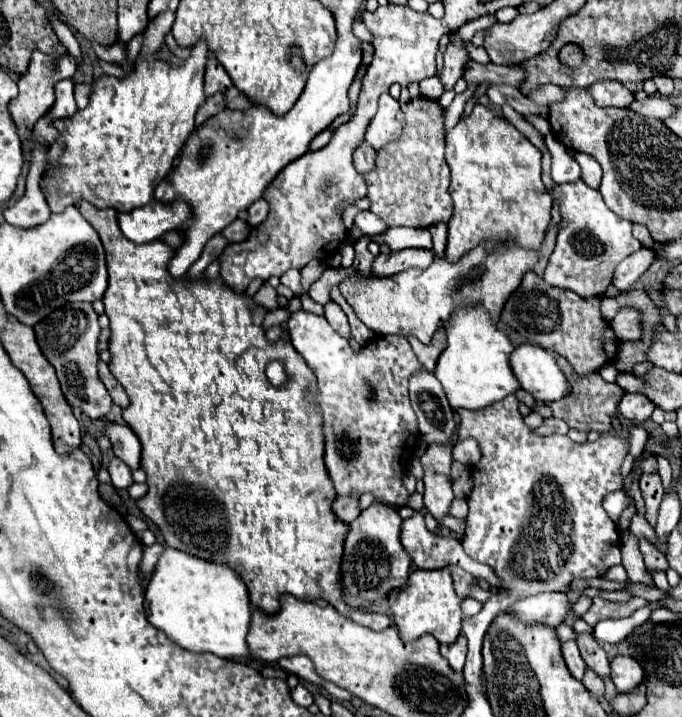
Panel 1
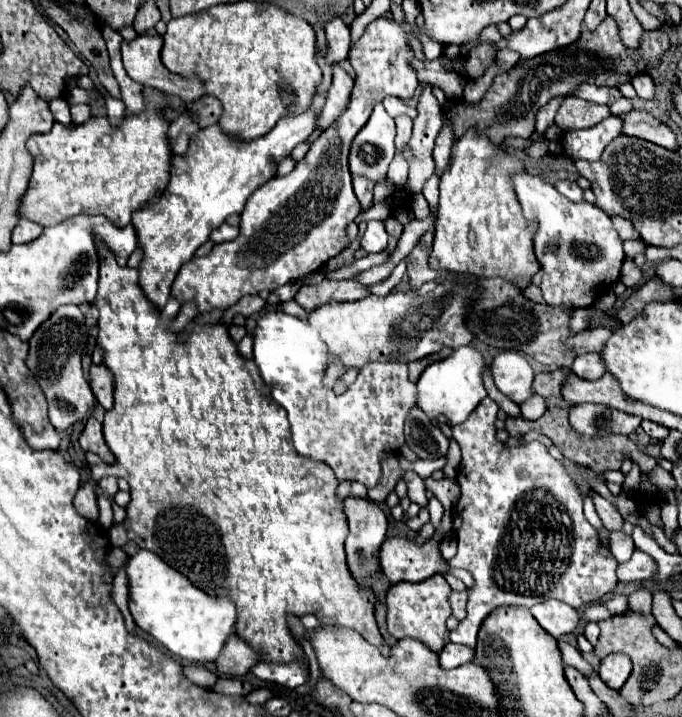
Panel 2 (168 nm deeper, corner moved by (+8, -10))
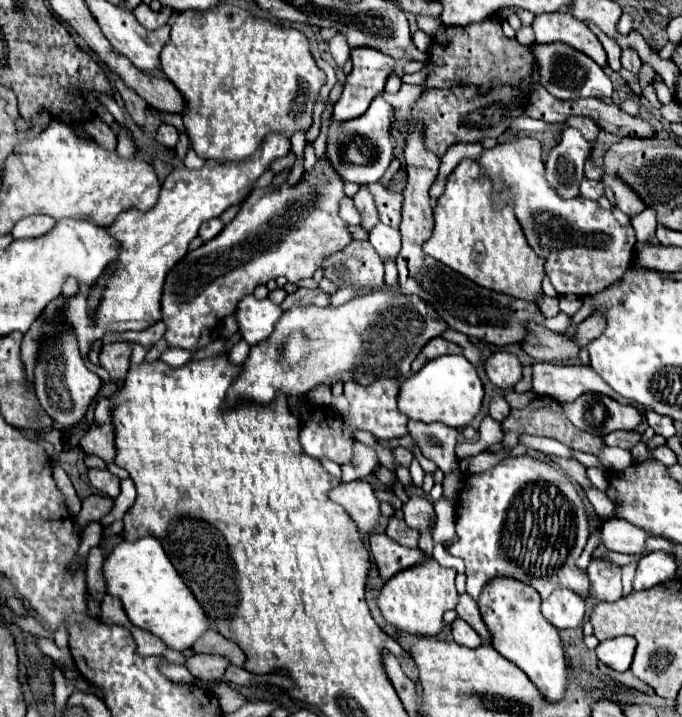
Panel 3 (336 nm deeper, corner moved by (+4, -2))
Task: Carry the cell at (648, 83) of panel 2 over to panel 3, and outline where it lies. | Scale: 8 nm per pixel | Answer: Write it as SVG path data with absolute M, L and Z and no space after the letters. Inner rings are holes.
M625 48L625 50L623 50L623 56L621 56L621 64L623 64L623 68L627 68L629 72L639 74L643 62L641 62L637 50L633 50L633 48Z

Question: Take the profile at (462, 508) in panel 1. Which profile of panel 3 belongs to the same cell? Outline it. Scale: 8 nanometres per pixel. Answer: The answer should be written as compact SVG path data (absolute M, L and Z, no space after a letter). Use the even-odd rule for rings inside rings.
M371 534L369 550L371 550L371 556L373 556L377 568L379 568L379 576L383 580L389 580L397 572L411 568L427 558L421 550L405 548L405 546L397 544L395 540L391 540L387 534Z

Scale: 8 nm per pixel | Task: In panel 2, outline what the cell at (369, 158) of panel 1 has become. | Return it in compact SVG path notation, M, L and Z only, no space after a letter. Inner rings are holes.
M353 178L353 188L355 188L355 194L357 194L363 210L367 210L371 206L373 186L375 186L375 182L371 182L369 178Z

